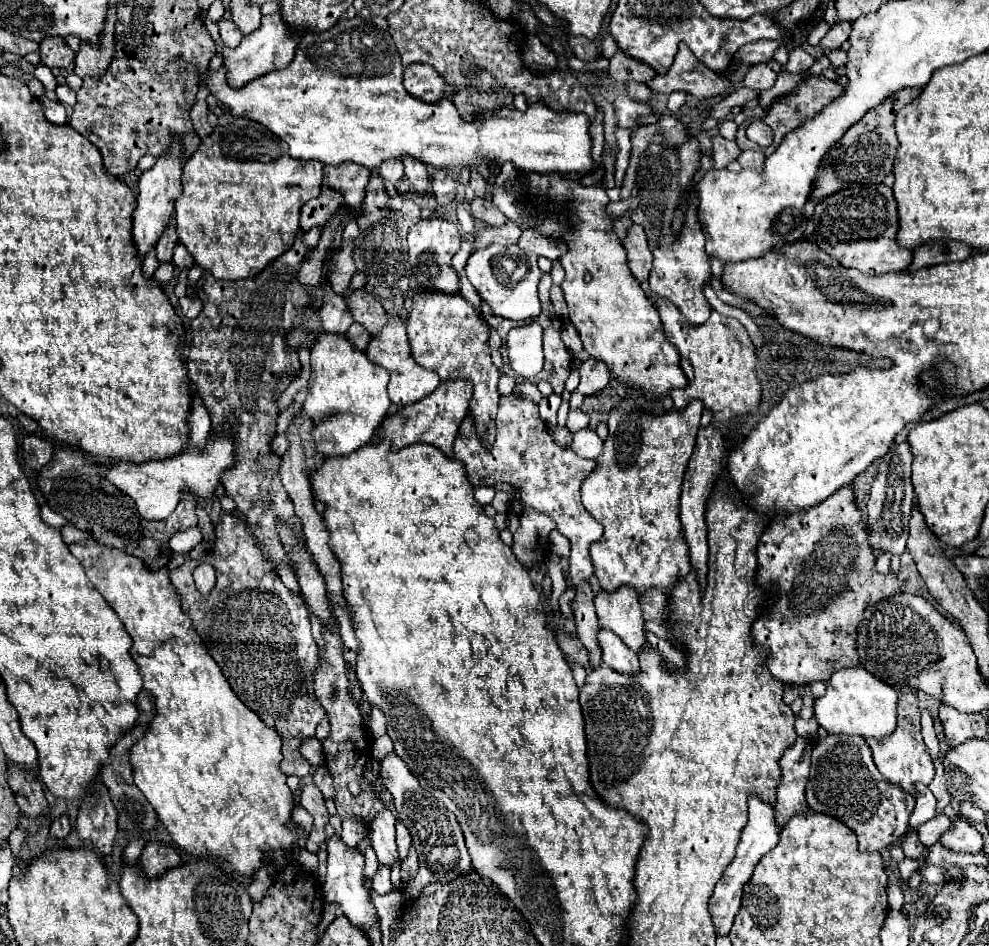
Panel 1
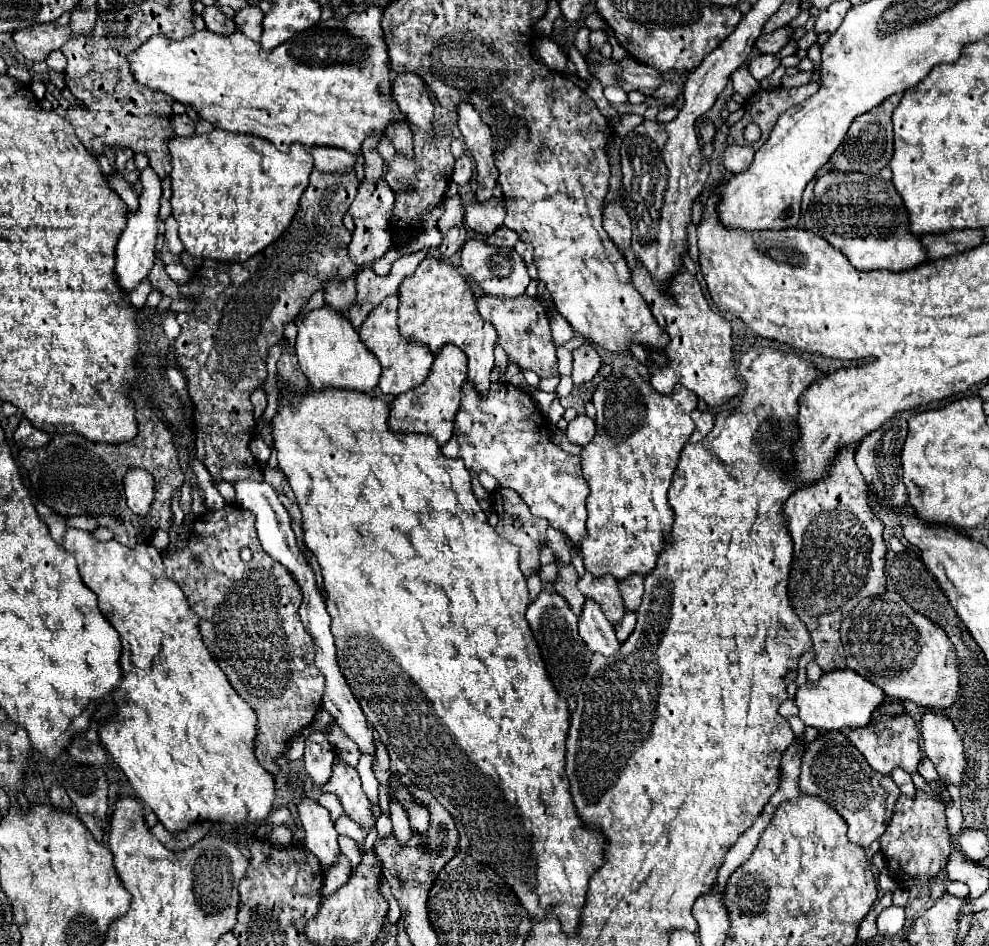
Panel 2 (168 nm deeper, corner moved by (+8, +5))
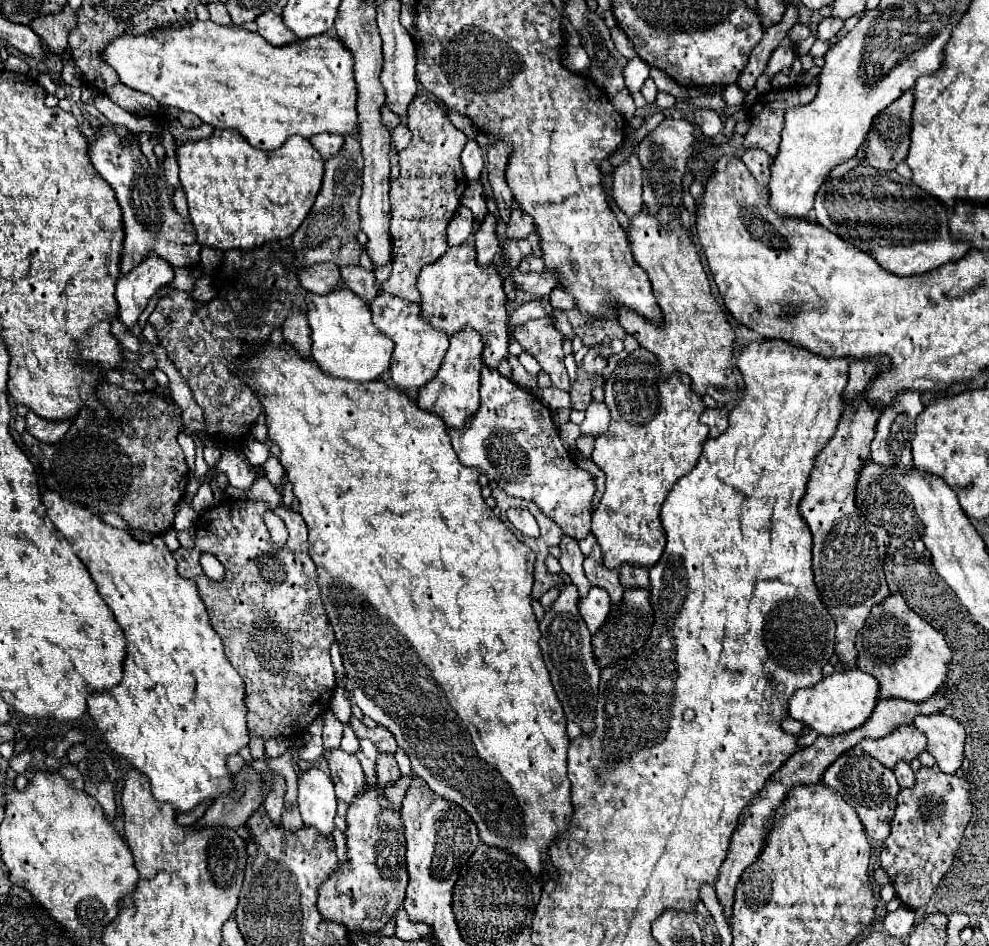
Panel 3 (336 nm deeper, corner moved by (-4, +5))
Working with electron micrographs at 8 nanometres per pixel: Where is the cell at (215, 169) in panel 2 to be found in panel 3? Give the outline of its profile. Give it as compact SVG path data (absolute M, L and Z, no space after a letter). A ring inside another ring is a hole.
M214 129L208 139L184 143L176 153L180 183L188 197L190 217L198 235L198 243L212 249L254 249L266 241L290 237L312 209L324 175L322 157L308 139L298 135L286 139L286 143L276 151L262 151L252 147L234 129Z

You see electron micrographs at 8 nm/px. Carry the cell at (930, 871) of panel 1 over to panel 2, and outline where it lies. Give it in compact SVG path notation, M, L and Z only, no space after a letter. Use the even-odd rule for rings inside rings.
M949 878L944 879L943 884L946 892L956 897L968 897L969 888L965 883L959 881L952 881Z

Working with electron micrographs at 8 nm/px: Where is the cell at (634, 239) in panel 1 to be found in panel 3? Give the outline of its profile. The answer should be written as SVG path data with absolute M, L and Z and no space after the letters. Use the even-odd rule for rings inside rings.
M632 153L614 171L614 201L630 217L642 209L642 165L636 153Z

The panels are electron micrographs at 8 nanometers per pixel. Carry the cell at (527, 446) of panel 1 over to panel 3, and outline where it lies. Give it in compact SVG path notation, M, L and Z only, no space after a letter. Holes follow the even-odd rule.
M488 365L482 367L480 395L480 409L460 429L448 431L460 463L496 481L508 495L536 503L566 535L584 539L590 533L594 481L564 449L550 409Z

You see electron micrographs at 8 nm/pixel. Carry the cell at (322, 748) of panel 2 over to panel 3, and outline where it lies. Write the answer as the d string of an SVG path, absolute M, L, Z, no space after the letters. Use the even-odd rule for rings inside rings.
M330 709L322 715L322 719L324 719L324 735L322 735L324 749L340 747L340 739L342 739L342 733L344 733L346 725L342 721L338 721Z

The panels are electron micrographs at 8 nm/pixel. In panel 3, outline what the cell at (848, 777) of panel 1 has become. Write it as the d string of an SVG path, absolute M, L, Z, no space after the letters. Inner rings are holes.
M852 747L846 755L840 755L822 775L822 783L838 791L848 805L856 809L860 821L866 827L866 835L872 841L884 841L890 835L890 821L894 817L896 801L890 797L890 785L894 783L894 773L866 755L860 747Z

